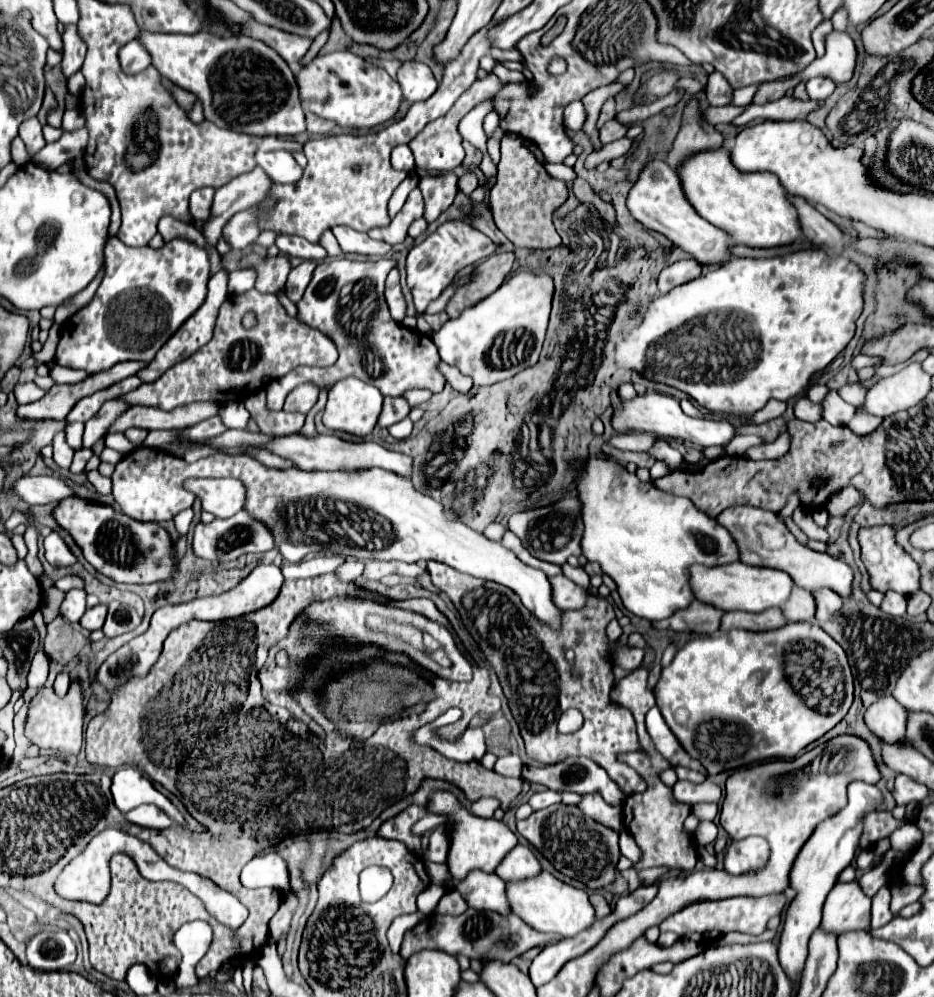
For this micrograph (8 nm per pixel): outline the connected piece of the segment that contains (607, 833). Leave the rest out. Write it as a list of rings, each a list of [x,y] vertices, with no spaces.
[[[557,803],[531,817],[517,821],[517,831],[563,875],[585,883],[589,889],[603,889],[615,881],[619,851],[619,831],[599,825],[587,817],[577,805]]]

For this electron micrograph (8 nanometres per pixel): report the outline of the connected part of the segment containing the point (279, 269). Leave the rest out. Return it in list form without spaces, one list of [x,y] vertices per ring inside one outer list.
[[[251,253],[241,261],[241,265],[243,267],[253,265],[253,269],[257,271],[255,289],[261,291],[261,293],[271,293],[271,295],[285,289],[285,281],[287,281],[287,275],[289,275],[289,269],[291,269],[289,259],[283,257],[283,255],[259,257],[259,255]]]

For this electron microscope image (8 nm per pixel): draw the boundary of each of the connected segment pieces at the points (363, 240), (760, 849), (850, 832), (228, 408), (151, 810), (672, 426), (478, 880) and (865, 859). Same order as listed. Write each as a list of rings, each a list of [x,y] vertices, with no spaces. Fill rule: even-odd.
[[[335,227],[331,229],[345,253],[361,253],[361,255],[387,255],[393,247],[383,241],[371,239],[367,233],[355,231],[351,227]]]
[[[747,837],[743,841],[733,841],[727,847],[723,869],[739,875],[747,871],[755,871],[765,865],[769,857],[769,845],[763,837]]]
[[[855,781],[849,785],[849,803],[835,813],[835,817],[829,817],[823,821],[815,833],[809,837],[807,845],[803,845],[799,857],[795,859],[795,865],[791,869],[791,887],[797,891],[797,897],[789,903],[783,931],[781,931],[781,943],[779,943],[779,961],[783,969],[793,977],[793,981],[800,980],[805,959],[807,959],[807,943],[813,931],[819,927],[823,917],[823,903],[837,883],[839,873],[851,865],[855,859],[855,853],[859,849],[859,839],[863,835],[863,821],[869,811],[879,809],[883,803],[883,791],[879,785],[869,785],[863,781]]]
[[[231,401],[231,403],[221,405],[219,415],[221,415],[223,425],[225,425],[227,429],[247,429],[247,423],[249,423],[249,419],[251,419],[251,415],[249,415],[249,411],[245,409],[243,401]]]
[[[139,805],[139,809],[129,811],[125,817],[127,821],[149,829],[165,829],[173,825],[171,817],[167,817],[167,813],[163,813],[157,805]]]
[[[653,393],[653,395],[639,395],[633,401],[623,403],[617,395],[611,395],[613,401],[613,427],[615,431],[623,433],[623,431],[649,431],[655,433],[663,439],[681,439],[681,441],[689,441],[697,447],[707,447],[707,445],[719,445],[725,447],[731,443],[731,439],[735,437],[735,427],[727,421],[709,421],[709,419],[693,419],[687,417],[681,407],[679,401],[669,397],[669,395],[661,395],[661,393]]]
[[[473,871],[467,875],[465,881],[457,883],[457,891],[465,897],[469,907],[493,911],[499,915],[511,915],[511,905],[507,901],[505,881],[499,879],[495,873],[481,873]]]
[[[867,847],[867,849],[861,849],[861,853],[857,855],[857,869],[861,871],[867,871],[871,869],[875,863],[875,857],[873,857],[873,847]]]

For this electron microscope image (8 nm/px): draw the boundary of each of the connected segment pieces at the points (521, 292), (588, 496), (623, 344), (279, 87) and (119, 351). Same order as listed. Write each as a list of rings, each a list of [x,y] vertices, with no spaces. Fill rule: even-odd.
[[[515,273],[495,293],[491,293],[491,297],[485,297],[471,309],[463,311],[457,319],[449,319],[437,333],[431,335],[431,339],[445,363],[457,367],[463,375],[469,375],[475,385],[493,385],[537,363],[549,323],[551,297],[553,279],[549,275]],[[497,337],[509,339],[505,345],[507,349],[497,351],[499,363],[495,367],[489,359],[489,351]]]
[[[591,459],[587,461],[585,473],[579,481],[579,499],[583,503],[583,555],[589,561],[597,561],[615,583],[621,601],[627,611],[647,621],[663,621],[679,609],[687,609],[695,599],[689,585],[689,567],[705,565],[717,567],[739,561],[739,547],[735,545],[731,533],[717,523],[717,519],[707,517],[701,509],[693,505],[687,497],[675,497],[671,493],[655,489],[651,483],[641,483],[637,475],[631,475],[625,467],[613,459]]]
[[[799,249],[781,257],[769,257],[769,259],[749,259],[749,257],[737,257],[731,259],[729,263],[717,267],[715,271],[709,271],[707,275],[701,275],[693,279],[691,283],[679,285],[671,289],[671,293],[661,295],[651,301],[651,305],[645,309],[645,315],[641,315],[641,321],[637,327],[627,329],[621,339],[615,345],[615,357],[617,357],[617,367],[623,371],[637,371],[641,377],[657,383],[665,383],[669,387],[675,387],[689,397],[693,397],[703,409],[715,413],[715,411],[737,411],[737,413],[755,413],[767,405],[769,399],[781,399],[789,401],[797,397],[809,383],[809,377],[815,371],[825,369],[853,339],[855,333],[855,321],[863,309],[863,297],[861,297],[861,283],[863,275],[859,273],[857,265],[853,261],[845,259],[831,259],[827,253],[821,249]],[[689,321],[693,321],[693,335],[681,333],[681,327],[685,327]]]
[[[207,31],[195,35],[163,35],[163,33],[139,33],[141,43],[153,57],[153,67],[163,75],[163,79],[173,81],[175,85],[195,93],[203,105],[205,119],[247,135],[279,135],[293,137],[305,133],[305,115],[299,105],[299,93],[295,77],[283,57],[253,37],[215,37]]]
[[[116,236],[109,237],[105,245],[105,275],[87,307],[79,309],[69,323],[61,327],[61,339],[57,345],[55,363],[71,369],[85,369],[89,373],[99,373],[111,369],[121,361],[145,361],[149,363],[157,351],[167,343],[167,339],[203,305],[207,295],[209,281],[209,253],[205,247],[195,245],[193,241],[175,239],[165,243],[161,249],[151,247],[127,247]],[[147,301],[157,301],[163,305],[163,313],[155,315],[155,311],[147,309]]]

